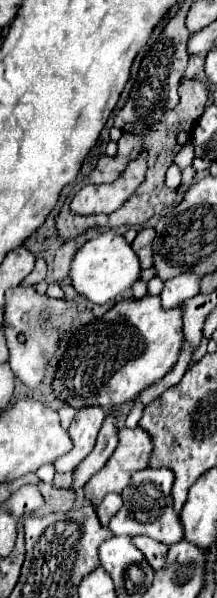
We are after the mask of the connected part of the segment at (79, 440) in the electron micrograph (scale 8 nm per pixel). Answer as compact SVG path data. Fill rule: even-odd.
M82 407L76 411L76 417L70 425L70 437L74 441L74 449L54 461L58 473L76 469L76 465L92 451L102 421L104 421L102 407Z

